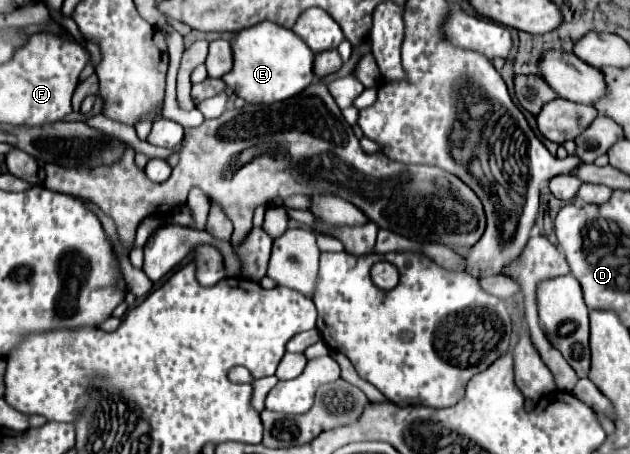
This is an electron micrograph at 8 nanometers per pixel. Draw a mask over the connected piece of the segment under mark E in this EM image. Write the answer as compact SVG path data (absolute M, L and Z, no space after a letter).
M263 21L239 31L231 41L233 69L223 81L233 93L253 105L271 105L303 91L313 81L313 53L291 29Z

